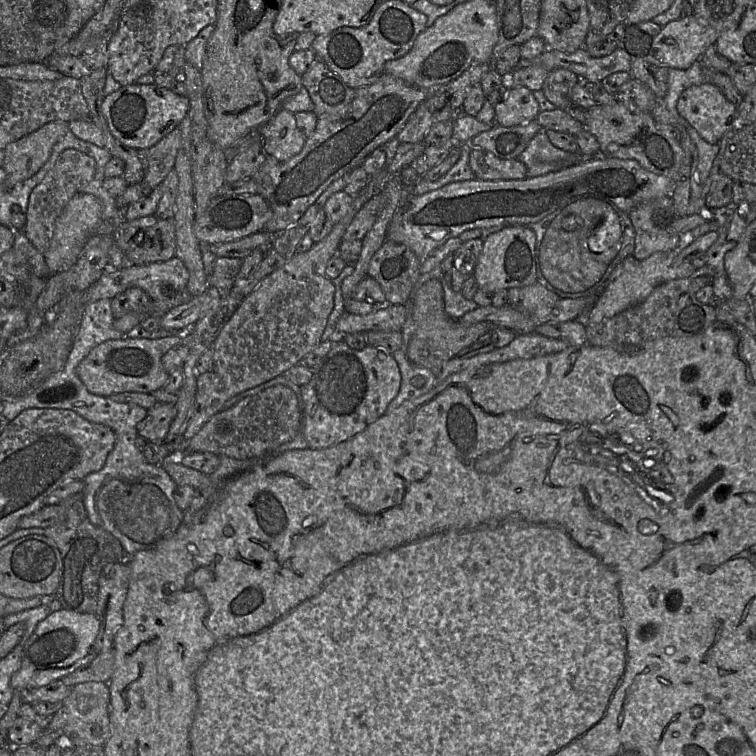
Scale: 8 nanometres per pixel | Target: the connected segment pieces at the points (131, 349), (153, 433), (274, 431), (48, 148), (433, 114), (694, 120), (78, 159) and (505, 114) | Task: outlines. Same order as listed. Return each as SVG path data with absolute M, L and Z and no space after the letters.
M124 336L119 340L108 340L90 351L76 367L76 374L90 393L103 397L123 392L152 393L162 389L169 378L161 363L162 356L180 342L179 336L160 339Z
M157 403L147 410L146 417L136 425L138 436L144 438L147 442L162 442L176 413L174 404Z
M276 384L213 415L189 441L186 452L209 452L238 460L271 458L275 457L275 450L291 441L301 428L302 410L299 397L290 387Z
M50 122L36 131L9 143L5 148L2 168L6 172L4 189L10 190L17 183L22 182L36 174L51 156L52 149L58 140L69 130L69 122Z
M492 63L472 64L461 75L455 79L428 91L427 98L419 104L416 110L409 117L402 130L398 133L397 139L400 143L423 142L427 131L436 122L454 120L456 116L465 114L462 105L467 92L471 86L479 83L482 76L492 68Z
M707 82L685 89L677 101L677 111L710 144L718 143L726 133L738 126L738 107L728 101L717 86Z
M66 149L58 157L54 167L45 178L32 190L26 212L26 224L23 233L30 243L41 253L48 250L54 233L55 224L68 202L81 192L95 176L96 162L94 158L77 151Z
M524 86L510 87L503 100L494 105L494 110L496 124L504 127L534 120L540 112L533 92Z

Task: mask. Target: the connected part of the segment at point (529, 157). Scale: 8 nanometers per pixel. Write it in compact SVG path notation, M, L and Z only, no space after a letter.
M540 130L527 148L518 156L528 169L527 177L536 177L558 171L580 162L578 152L568 152L554 146L545 130Z

